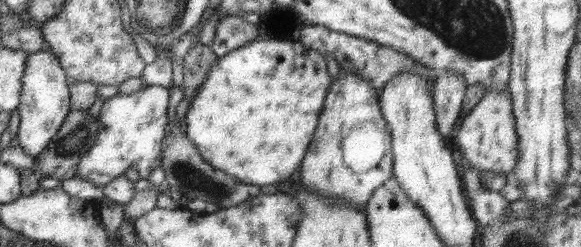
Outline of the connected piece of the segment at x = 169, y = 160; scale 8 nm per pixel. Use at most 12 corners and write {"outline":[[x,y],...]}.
{"outline":[[186,117],[165,128],[168,188],[236,206],[260,193],[206,164],[187,140]]}

